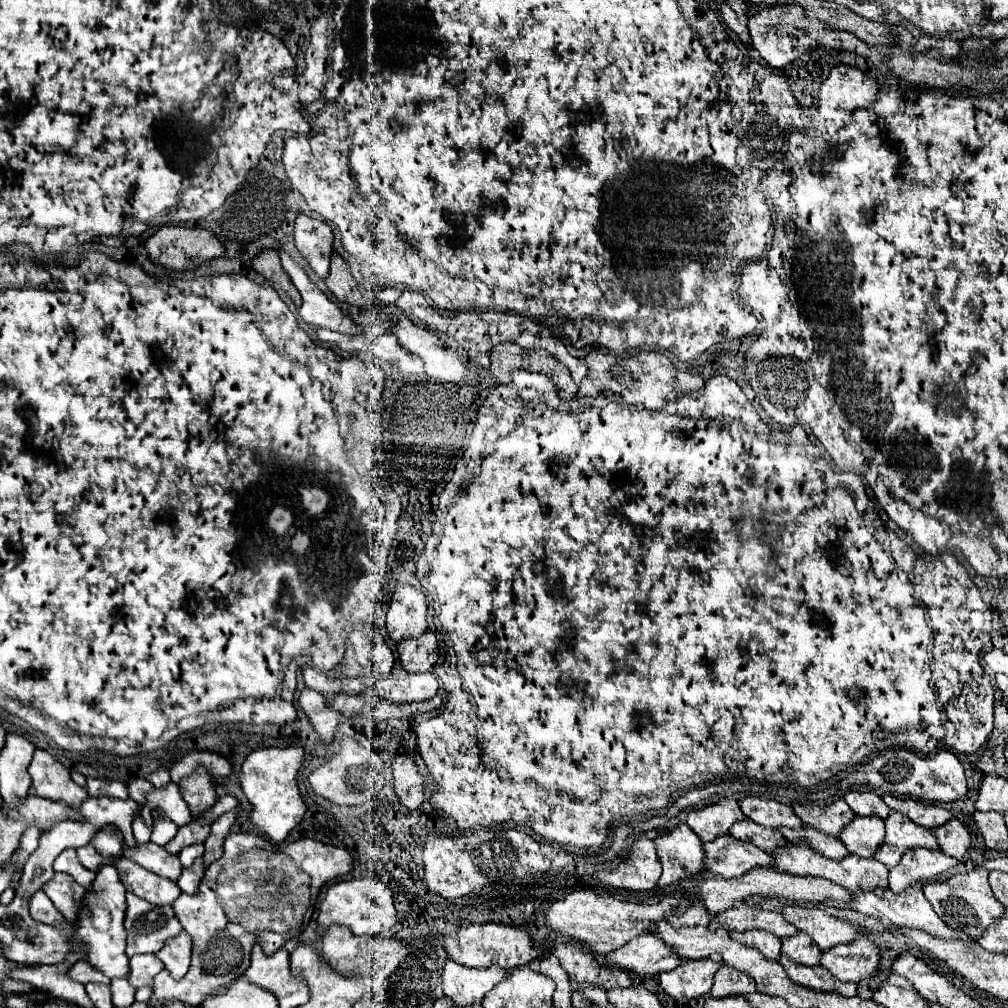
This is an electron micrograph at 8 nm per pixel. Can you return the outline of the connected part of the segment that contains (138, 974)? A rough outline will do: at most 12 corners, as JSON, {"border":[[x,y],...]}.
{"border":[[152,953],[130,959],[130,985],[152,985],[164,963]]}

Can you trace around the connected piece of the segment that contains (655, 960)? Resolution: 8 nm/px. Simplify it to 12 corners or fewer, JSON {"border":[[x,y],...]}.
{"border":[[640,935],[608,961],[640,977],[682,963],[656,935]]}

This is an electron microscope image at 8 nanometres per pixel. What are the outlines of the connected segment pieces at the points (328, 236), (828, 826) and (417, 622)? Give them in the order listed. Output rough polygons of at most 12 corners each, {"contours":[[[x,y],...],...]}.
{"contours":[[[298,215],[296,249],[310,267],[328,277],[332,229]],[[842,799],[830,805],[792,807],[804,825],[838,837],[854,819]],[[412,585],[396,587],[386,615],[390,639],[428,627],[428,601]]]}

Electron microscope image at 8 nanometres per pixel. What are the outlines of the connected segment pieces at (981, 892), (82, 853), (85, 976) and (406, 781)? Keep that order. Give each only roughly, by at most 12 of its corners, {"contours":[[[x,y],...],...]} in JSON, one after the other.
{"contours":[[[988,871],[926,883],[924,897],[952,929],[978,939],[1004,915]],[[92,845],[76,849],[78,861],[90,871],[108,863]],[[86,959],[74,963],[68,975],[80,983],[110,983]],[[408,755],[392,763],[394,793],[408,809],[424,801],[424,777]]]}

